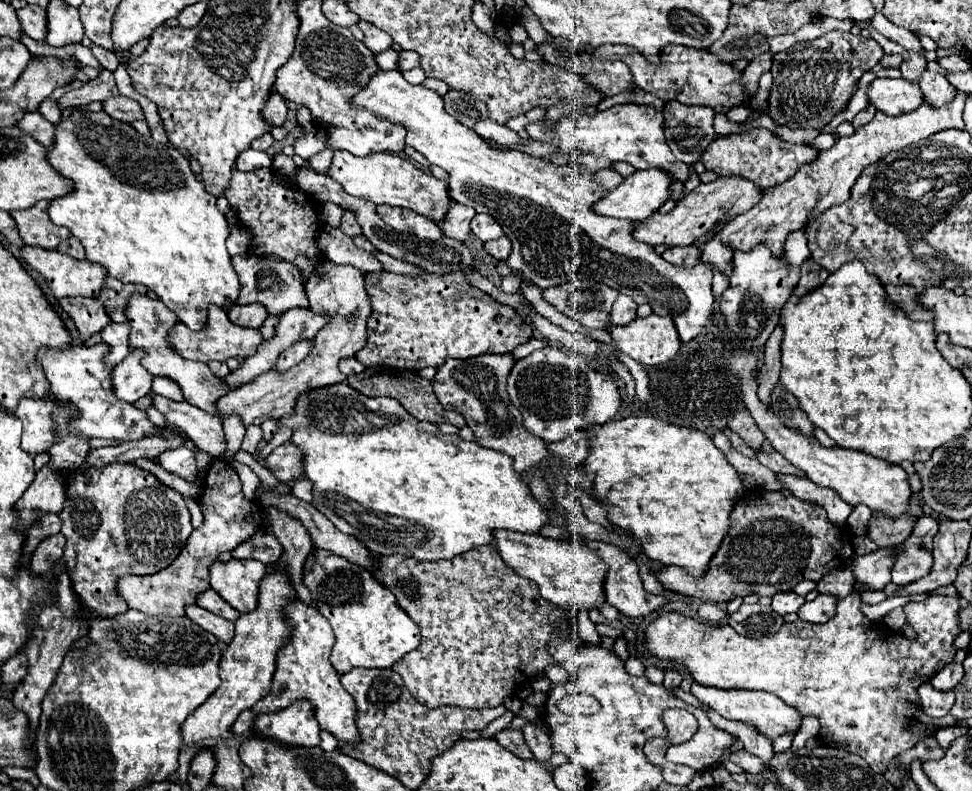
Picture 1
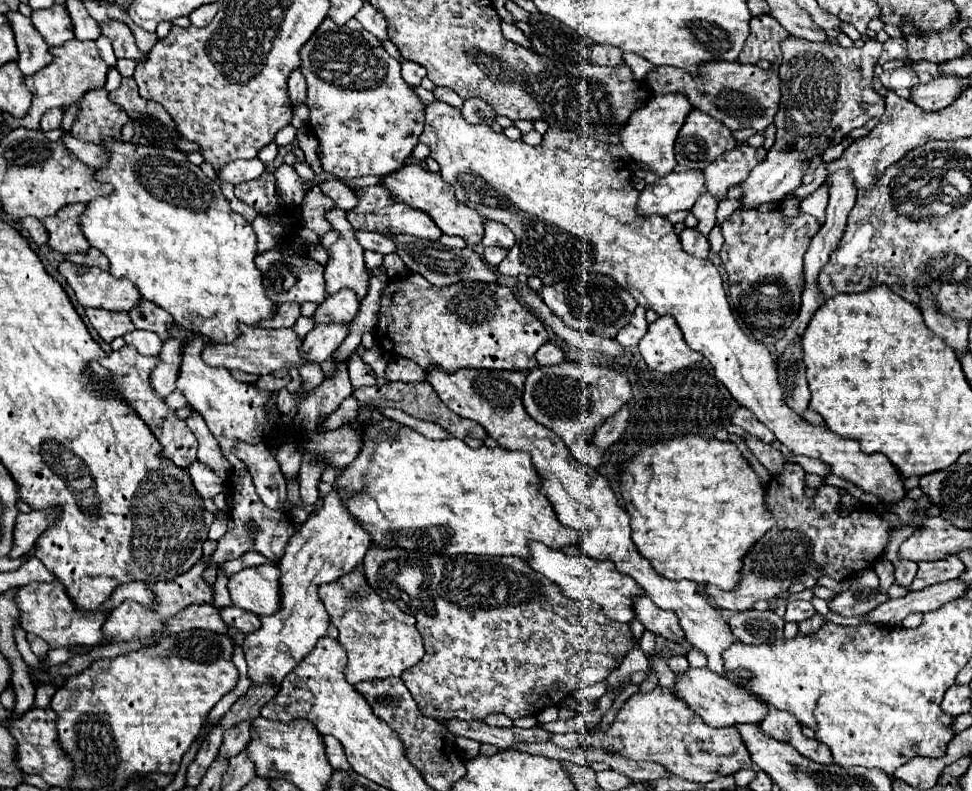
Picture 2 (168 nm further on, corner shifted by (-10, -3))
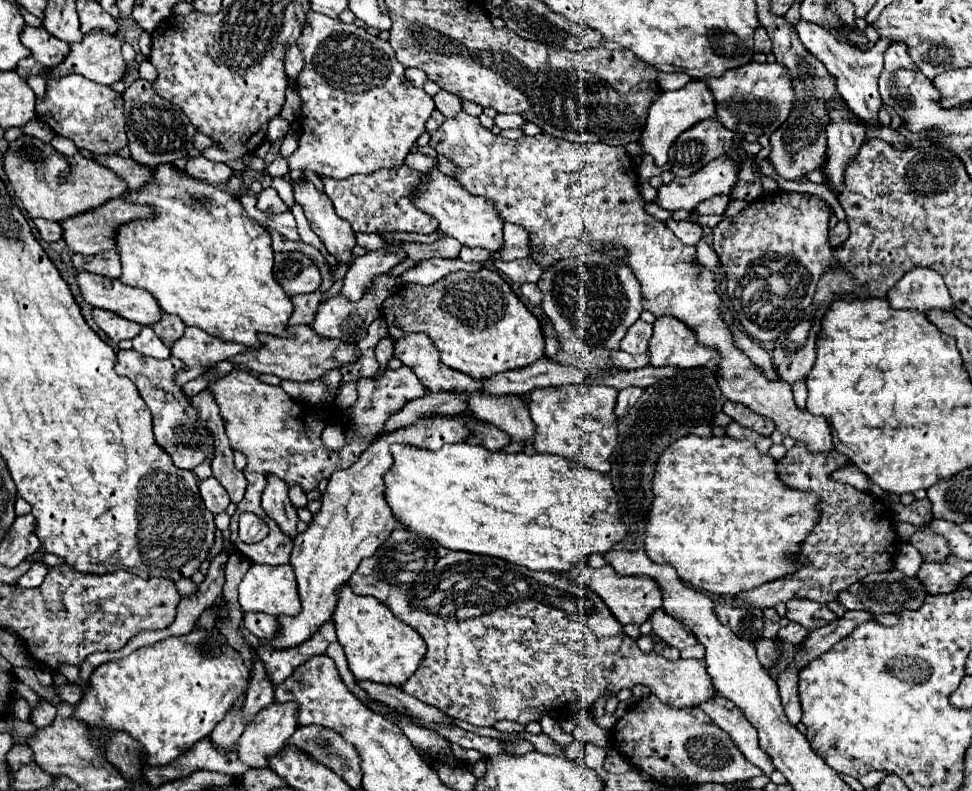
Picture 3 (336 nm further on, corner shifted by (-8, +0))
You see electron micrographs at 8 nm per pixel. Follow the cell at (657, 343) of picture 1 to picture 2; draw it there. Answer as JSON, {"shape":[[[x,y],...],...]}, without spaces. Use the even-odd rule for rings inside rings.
{"shape":[[[669,315],[649,325],[647,335],[639,341],[639,353],[649,369],[661,373],[673,373],[703,359],[699,351],[689,349],[677,321]]]}

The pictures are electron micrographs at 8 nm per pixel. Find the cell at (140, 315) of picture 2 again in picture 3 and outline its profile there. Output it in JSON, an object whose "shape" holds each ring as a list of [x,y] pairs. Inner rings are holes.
{"shape":[[[163,312],[163,314],[161,314],[161,320],[155,322],[155,324],[151,324],[151,328],[153,328],[153,332],[163,340],[165,346],[171,346],[177,338],[181,338],[181,334],[183,334],[183,330],[185,330],[185,324],[181,322],[181,318]]]}

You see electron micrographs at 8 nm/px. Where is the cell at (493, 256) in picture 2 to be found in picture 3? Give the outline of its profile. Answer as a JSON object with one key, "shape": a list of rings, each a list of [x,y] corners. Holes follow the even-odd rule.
{"shape":[[[461,248],[461,254],[459,258],[463,262],[485,262],[493,256],[493,252],[485,250],[485,248]]]}

